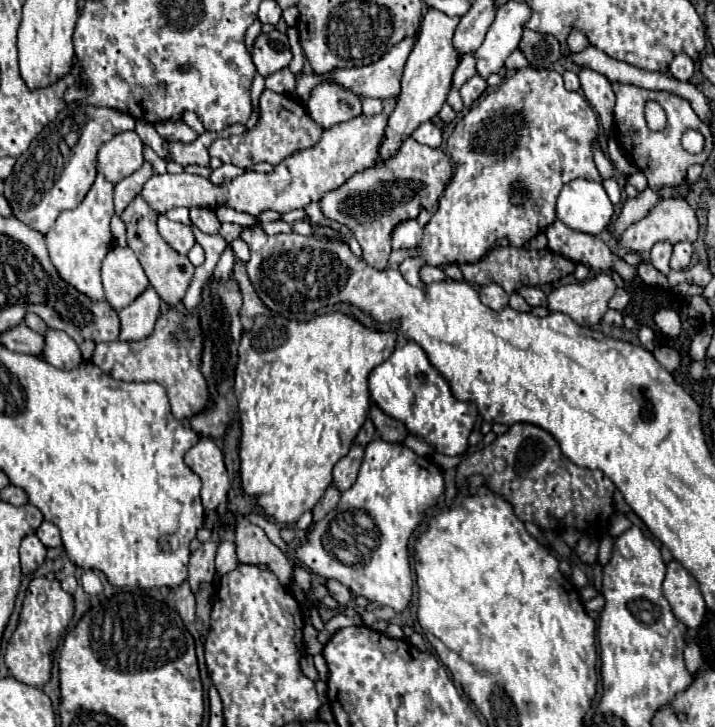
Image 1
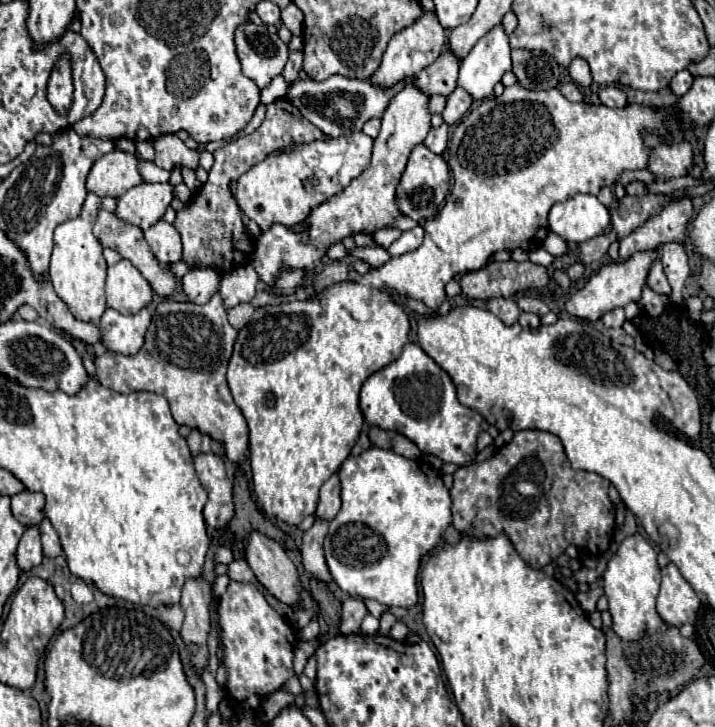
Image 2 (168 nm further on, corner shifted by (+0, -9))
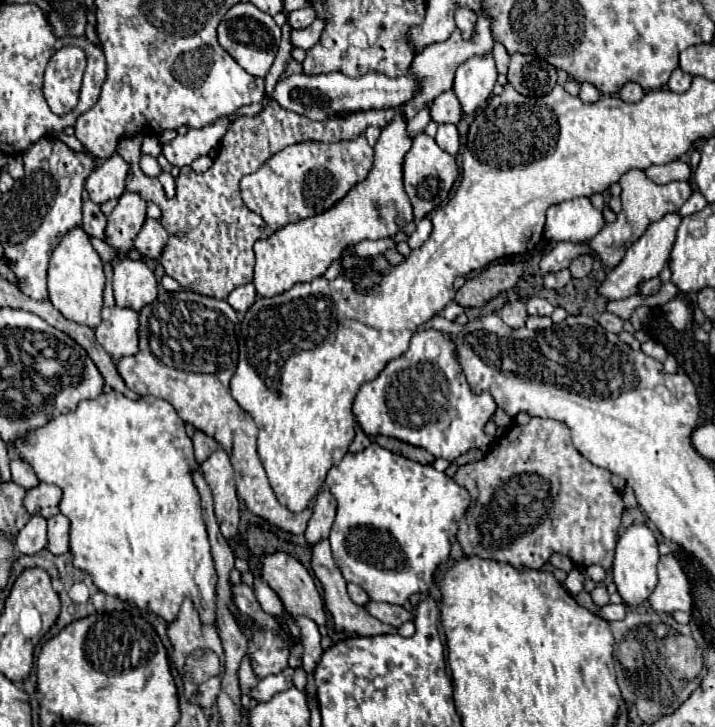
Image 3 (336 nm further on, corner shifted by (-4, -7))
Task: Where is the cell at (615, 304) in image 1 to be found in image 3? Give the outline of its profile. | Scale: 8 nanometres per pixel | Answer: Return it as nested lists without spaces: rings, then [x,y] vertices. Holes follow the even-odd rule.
[[[607,311],[599,317],[599,325],[601,325],[603,329],[611,331],[611,333],[621,333],[621,331],[623,331],[623,321],[621,321],[617,315],[607,313]]]

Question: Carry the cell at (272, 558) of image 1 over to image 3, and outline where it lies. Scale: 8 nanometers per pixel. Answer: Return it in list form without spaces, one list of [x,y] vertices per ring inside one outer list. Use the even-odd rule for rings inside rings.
[[[287,553],[267,555],[265,563],[263,563],[263,579],[279,595],[285,611],[291,617],[307,617],[307,619],[313,619],[319,627],[325,625],[327,613],[325,613],[325,605],[323,605],[323,599],[319,595],[319,589],[317,589],[313,577],[309,575],[309,571],[295,557],[287,555]]]

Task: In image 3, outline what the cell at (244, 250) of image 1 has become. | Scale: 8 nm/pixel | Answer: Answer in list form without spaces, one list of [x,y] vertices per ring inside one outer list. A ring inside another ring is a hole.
[[[249,283],[249,285],[241,285],[241,287],[235,287],[229,297],[227,297],[227,303],[239,311],[239,313],[245,313],[253,303],[255,303],[255,297],[257,297],[257,291],[255,287]]]

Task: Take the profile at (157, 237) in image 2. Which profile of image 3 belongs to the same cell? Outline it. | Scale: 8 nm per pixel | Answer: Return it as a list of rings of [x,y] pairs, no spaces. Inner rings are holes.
[[[145,219],[143,229],[137,233],[133,247],[147,259],[155,259],[161,255],[161,247],[165,245],[167,231],[161,227],[157,219]]]

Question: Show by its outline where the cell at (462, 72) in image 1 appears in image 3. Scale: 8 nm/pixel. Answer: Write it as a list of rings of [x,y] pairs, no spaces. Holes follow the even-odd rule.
[[[429,105],[425,107],[425,109],[421,109],[409,123],[407,123],[407,137],[417,137],[419,133],[423,133],[423,129],[427,127],[427,123],[429,123],[431,119],[429,119]]]

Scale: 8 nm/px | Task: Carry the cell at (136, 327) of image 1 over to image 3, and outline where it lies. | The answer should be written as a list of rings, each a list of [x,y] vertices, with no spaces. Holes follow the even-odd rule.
[[[105,307],[101,311],[101,323],[95,327],[97,341],[117,363],[121,357],[137,353],[137,319],[133,309]]]

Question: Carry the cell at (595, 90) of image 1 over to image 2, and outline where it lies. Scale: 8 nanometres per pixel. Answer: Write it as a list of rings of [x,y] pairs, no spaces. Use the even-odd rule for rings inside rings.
[[[605,85],[605,87],[599,89],[599,101],[607,107],[625,107],[627,105],[627,99],[625,99],[623,91],[619,91],[613,85]]]

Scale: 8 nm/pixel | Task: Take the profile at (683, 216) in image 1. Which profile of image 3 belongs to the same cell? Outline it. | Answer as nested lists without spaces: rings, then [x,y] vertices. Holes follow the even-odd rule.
[[[631,169],[625,175],[621,175],[619,185],[621,185],[623,209],[617,213],[617,219],[613,223],[605,223],[605,227],[587,241],[591,247],[591,253],[599,257],[605,269],[613,269],[615,265],[619,265],[619,261],[625,257],[625,251],[645,233],[645,229],[651,223],[661,219],[665,213],[679,211],[681,205],[691,195],[691,185],[687,181],[671,181],[665,185],[657,185],[641,169]]]

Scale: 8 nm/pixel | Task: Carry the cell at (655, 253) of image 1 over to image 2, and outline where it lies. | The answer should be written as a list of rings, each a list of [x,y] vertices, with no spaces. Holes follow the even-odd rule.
[[[657,259],[651,269],[649,269],[649,275],[647,275],[647,285],[657,291],[657,293],[663,293],[663,295],[669,295],[671,293],[671,287],[669,287],[669,281],[667,281],[667,275],[663,271],[663,263],[661,259]]]

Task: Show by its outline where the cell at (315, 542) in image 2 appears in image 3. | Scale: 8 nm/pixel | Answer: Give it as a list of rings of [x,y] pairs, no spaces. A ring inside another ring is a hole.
[[[327,539],[319,541],[317,545],[313,545],[313,563],[311,563],[311,565],[313,565],[313,571],[315,571],[317,579],[319,579],[321,585],[323,585],[323,591],[325,591],[325,595],[323,595],[325,607],[327,607],[329,613],[333,615],[335,627],[337,627],[339,631],[347,631],[347,633],[355,633],[355,635],[381,635],[381,633],[397,633],[397,631],[399,631],[397,627],[385,625],[385,623],[381,623],[379,619],[371,617],[365,607],[359,607],[359,605],[355,605],[355,603],[349,599],[347,589],[345,589],[347,583],[345,583],[341,571],[337,569],[337,565],[335,565],[335,561],[333,561],[333,557],[331,557],[331,547],[329,547],[329,541],[327,541]]]

